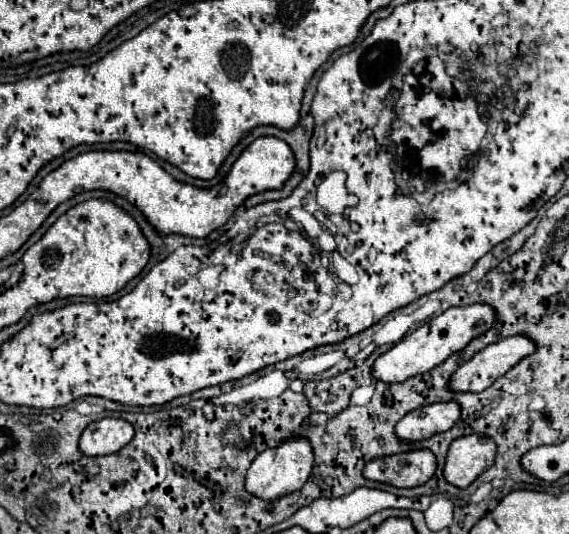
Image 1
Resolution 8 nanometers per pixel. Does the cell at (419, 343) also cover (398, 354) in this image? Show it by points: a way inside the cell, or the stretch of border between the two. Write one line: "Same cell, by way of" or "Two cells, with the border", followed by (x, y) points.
Same cell, by way of (409, 351)

